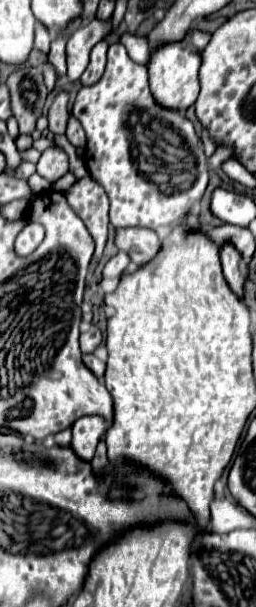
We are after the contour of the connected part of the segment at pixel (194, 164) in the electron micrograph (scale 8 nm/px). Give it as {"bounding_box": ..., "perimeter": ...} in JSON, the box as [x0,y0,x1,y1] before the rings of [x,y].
{"bounding_box":[74,43,208,229],"perimeter":[[[116,43],[108,49],[108,65],[104,77],[92,85],[82,87],[74,109],[74,117],[82,123],[88,145],[84,151],[84,163],[90,175],[106,189],[110,197],[110,223],[120,227],[148,227],[158,229],[162,225],[176,225],[184,219],[196,201],[202,199],[208,185],[208,161],[194,125],[178,111],[156,105],[148,87],[148,69],[134,63],[124,45]]]}

